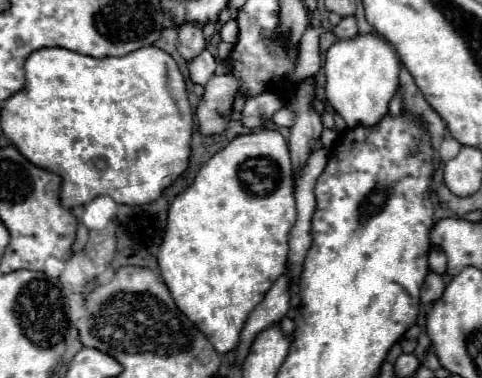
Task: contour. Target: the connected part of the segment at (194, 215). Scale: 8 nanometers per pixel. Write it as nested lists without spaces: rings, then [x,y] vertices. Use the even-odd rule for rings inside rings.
[[[261,129],[235,137],[225,149],[215,153],[195,175],[191,187],[179,193],[167,217],[165,239],[157,255],[161,277],[175,305],[207,335],[219,353],[237,347],[241,327],[249,313],[263,301],[271,285],[287,269],[287,237],[295,225],[293,165],[283,135],[275,129]]]

